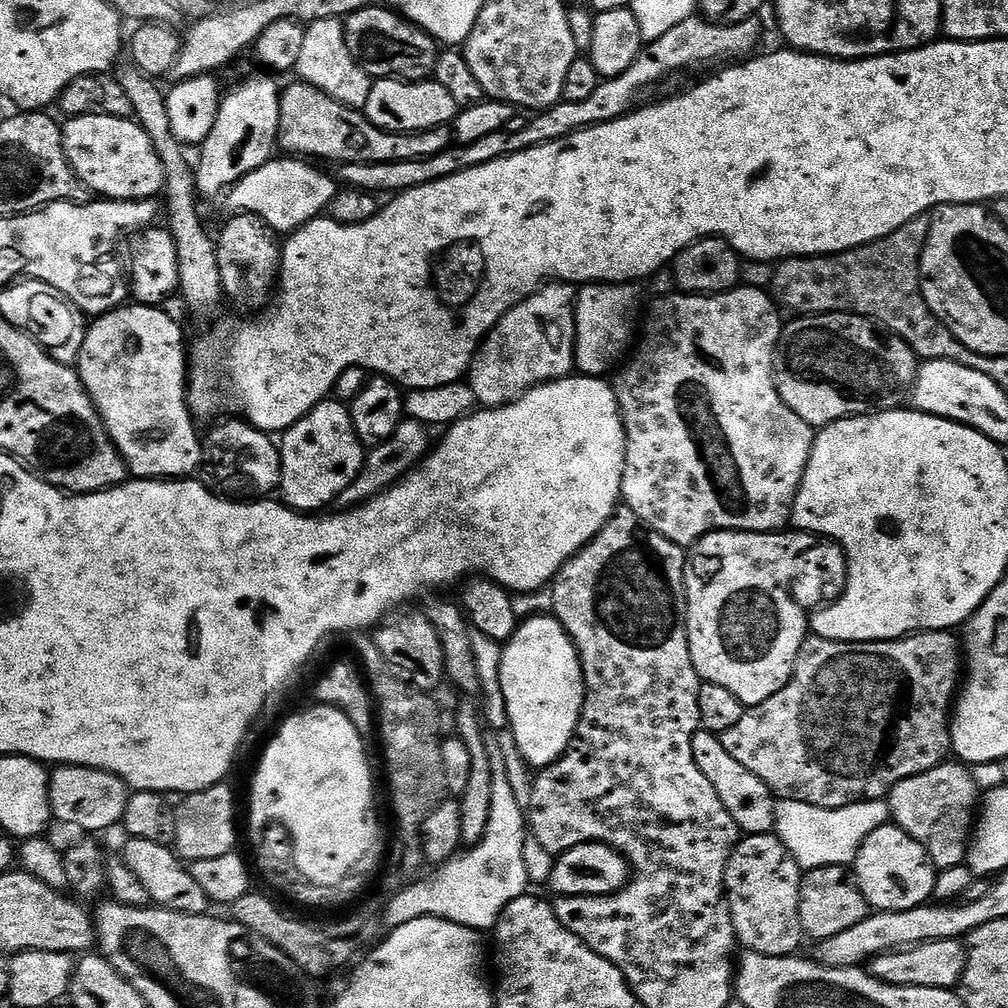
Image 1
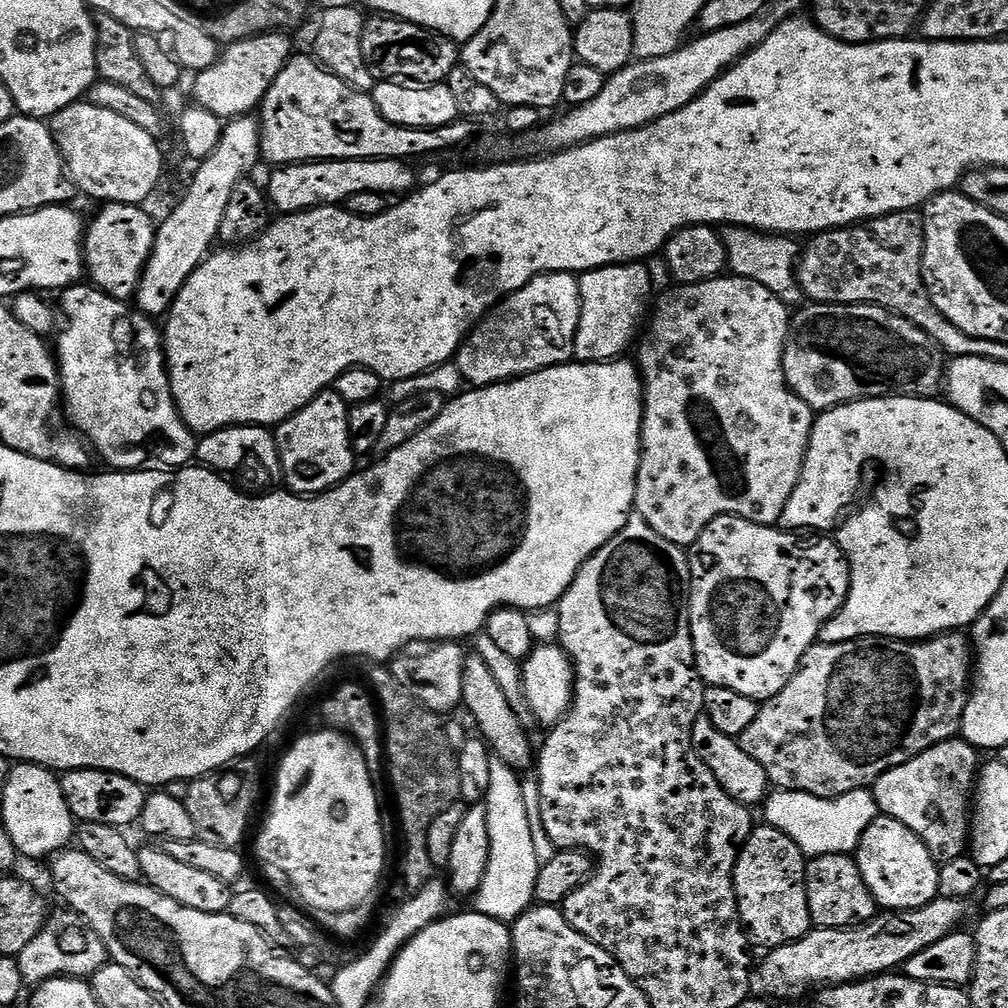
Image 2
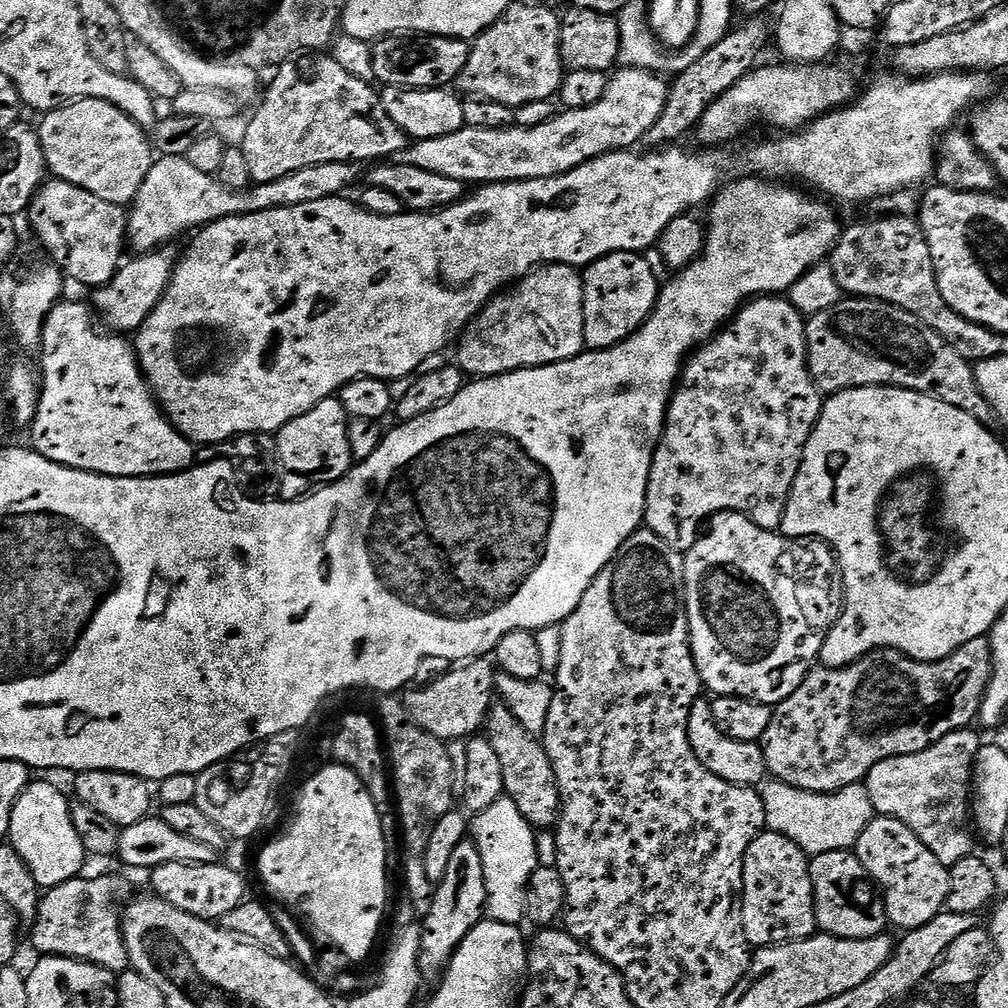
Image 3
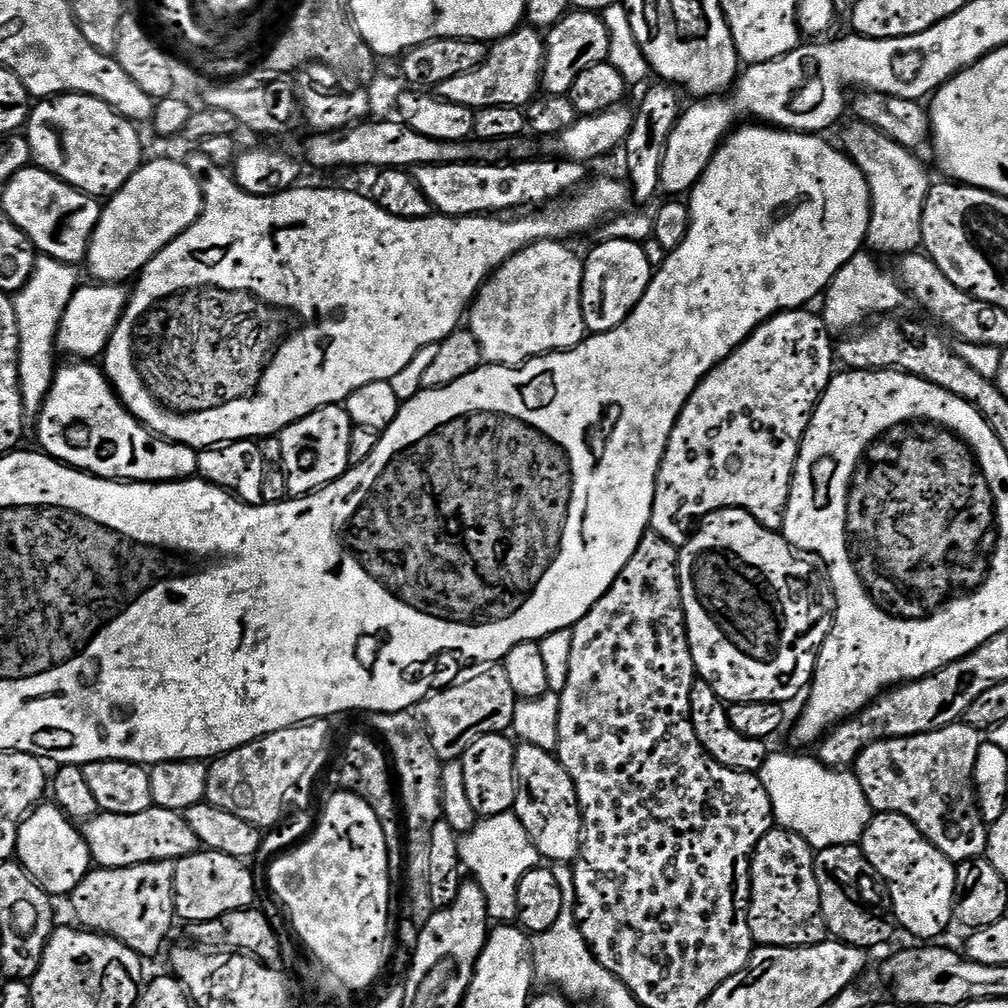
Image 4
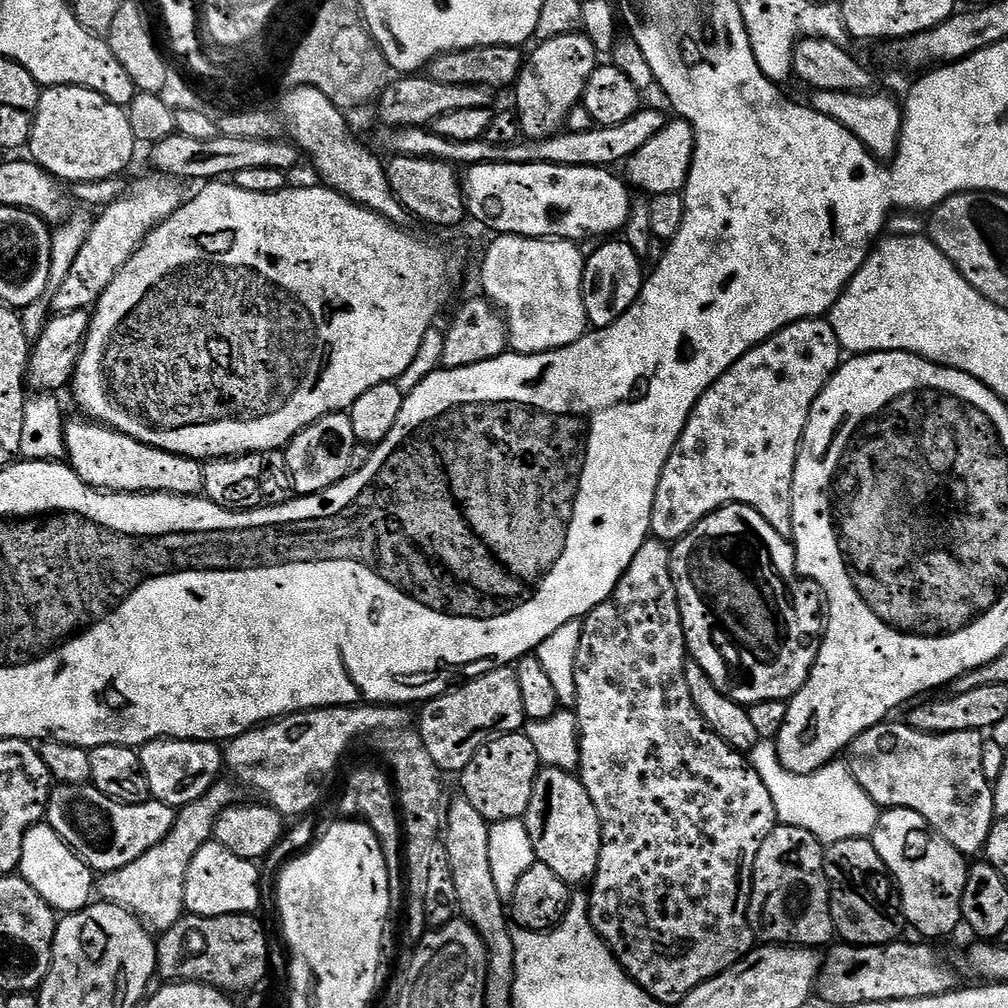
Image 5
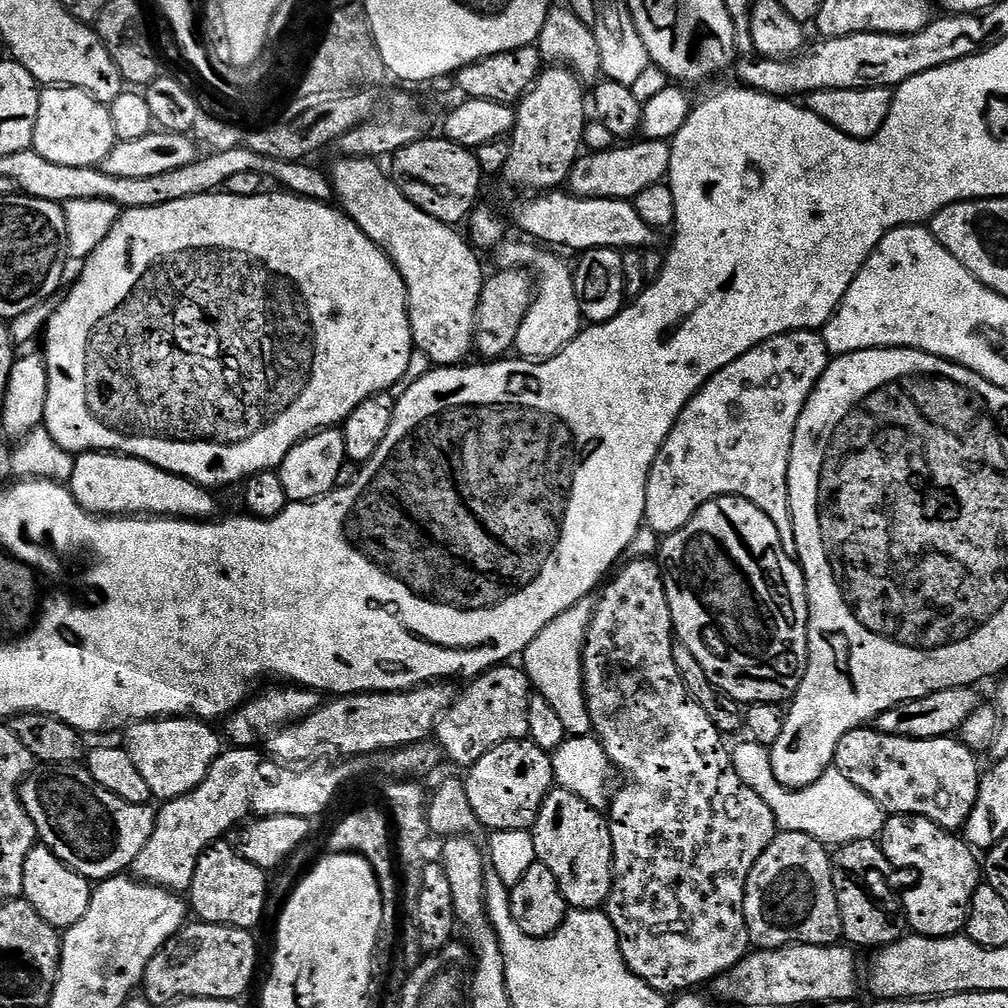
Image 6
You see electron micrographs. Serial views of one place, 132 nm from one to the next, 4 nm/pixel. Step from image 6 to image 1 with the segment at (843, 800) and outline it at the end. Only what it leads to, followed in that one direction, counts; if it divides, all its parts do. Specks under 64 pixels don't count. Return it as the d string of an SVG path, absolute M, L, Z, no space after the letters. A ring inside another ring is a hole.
M887 799L860 800L857 804L851 804L845 808L819 808L818 806L810 806L806 802L780 800L776 805L774 832L780 837L786 850L790 850L792 857L799 862L801 869L838 866L839 864L852 866L855 865L856 855L862 842L866 842L866 838L870 838L870 834L874 834L874 830L878 830L883 824L889 823L891 820L892 812L888 809Z

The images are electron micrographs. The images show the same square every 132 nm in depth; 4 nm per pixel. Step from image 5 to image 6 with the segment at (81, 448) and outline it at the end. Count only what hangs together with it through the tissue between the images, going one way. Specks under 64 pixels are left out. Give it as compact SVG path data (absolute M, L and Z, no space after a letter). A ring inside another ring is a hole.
M81 452L75 462L71 494L88 512L98 516L128 518L133 514L151 514L156 518L207 521L217 515L216 500L212 497L215 495L209 489L195 484L187 476L167 472L145 460L111 452Z

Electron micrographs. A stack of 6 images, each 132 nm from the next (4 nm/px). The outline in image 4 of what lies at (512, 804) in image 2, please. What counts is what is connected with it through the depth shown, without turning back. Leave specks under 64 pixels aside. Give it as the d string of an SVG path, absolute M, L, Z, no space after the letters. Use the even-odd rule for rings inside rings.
M512 812L480 818L473 829L462 836L460 858L465 865L480 864L478 883L488 899L488 915L496 922L512 922L518 914L518 884L542 857L522 822Z

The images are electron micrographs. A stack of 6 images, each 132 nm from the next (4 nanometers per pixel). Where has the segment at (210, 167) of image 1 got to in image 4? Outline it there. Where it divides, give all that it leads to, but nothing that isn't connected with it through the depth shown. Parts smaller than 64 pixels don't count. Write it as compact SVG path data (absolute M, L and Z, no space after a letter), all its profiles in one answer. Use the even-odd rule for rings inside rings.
M89 283L77 288L74 298L70 298L70 306L66 306L66 314L56 335L57 349L63 355L65 352L68 358L75 358L80 362L92 362L103 357L126 310L130 295L129 289L123 283Z

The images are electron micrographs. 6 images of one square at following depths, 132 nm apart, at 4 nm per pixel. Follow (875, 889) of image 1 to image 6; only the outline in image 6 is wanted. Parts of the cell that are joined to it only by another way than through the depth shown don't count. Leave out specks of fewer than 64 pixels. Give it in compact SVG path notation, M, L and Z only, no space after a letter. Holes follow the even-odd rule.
M889 815L884 821L884 831L878 837L878 843L883 848L889 865L896 868L913 868L920 872L920 881L916 888L903 893L904 913L908 916L908 927L917 936L955 936L965 931L968 923L968 903L976 885L981 883L982 868L978 863L975 851L959 835L953 834L947 828L939 828L933 820L924 816Z

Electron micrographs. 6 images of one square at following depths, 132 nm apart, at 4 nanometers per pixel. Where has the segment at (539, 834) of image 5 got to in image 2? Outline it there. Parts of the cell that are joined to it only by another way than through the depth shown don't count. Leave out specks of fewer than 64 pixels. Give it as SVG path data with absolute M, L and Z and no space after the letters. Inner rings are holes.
M475 654L465 655L464 669L462 670L462 708L472 715L476 723L479 739L483 740L492 750L492 755L497 760L506 762L518 774L523 773L523 768L531 769L534 764L534 744L528 741L529 729L518 722L518 714L510 710L510 702L502 686L494 679L490 666L482 662L482 658Z

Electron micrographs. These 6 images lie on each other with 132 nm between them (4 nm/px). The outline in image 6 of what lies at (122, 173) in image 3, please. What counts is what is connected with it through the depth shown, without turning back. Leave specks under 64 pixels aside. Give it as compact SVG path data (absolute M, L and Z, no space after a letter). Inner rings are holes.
M48 86L41 91L31 149L42 154L46 162L58 162L60 166L94 168L103 165L104 159L117 143L114 118L109 105L96 100L81 88Z

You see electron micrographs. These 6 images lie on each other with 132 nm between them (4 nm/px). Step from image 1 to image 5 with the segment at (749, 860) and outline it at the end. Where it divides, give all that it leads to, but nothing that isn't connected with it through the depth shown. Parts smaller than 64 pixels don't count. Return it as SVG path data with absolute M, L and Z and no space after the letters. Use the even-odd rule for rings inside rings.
M780 824L766 842L762 842L752 871L752 897L748 900L748 925L757 941L768 946L828 946L833 943L824 849L825 845L814 838L814 834L789 824Z

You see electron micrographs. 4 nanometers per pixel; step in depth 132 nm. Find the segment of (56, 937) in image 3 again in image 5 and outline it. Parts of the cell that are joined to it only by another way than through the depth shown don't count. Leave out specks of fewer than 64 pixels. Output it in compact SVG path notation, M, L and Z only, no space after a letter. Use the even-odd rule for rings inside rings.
M221 778L210 786L210 790L206 790L206 794L202 794L202 798L185 804L177 811L170 834L166 834L166 838L162 838L158 846L142 854L142 858L134 858L130 866L99 877L99 899L103 903L122 906L128 912L136 913L149 929L157 933L169 932L186 912L186 870L190 870L194 854L198 854L198 850L202 850L202 846L213 839L216 823L224 809L237 803L236 791L237 785L231 779Z

